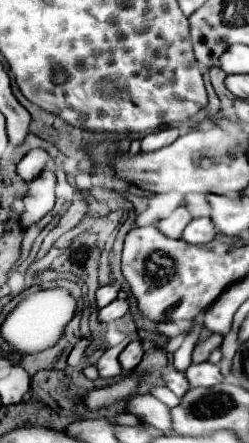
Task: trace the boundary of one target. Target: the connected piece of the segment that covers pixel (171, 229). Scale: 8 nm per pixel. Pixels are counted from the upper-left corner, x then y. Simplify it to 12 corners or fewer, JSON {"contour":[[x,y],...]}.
{"contour":[[184,206],[156,224],[170,238],[180,238],[192,220]]}

